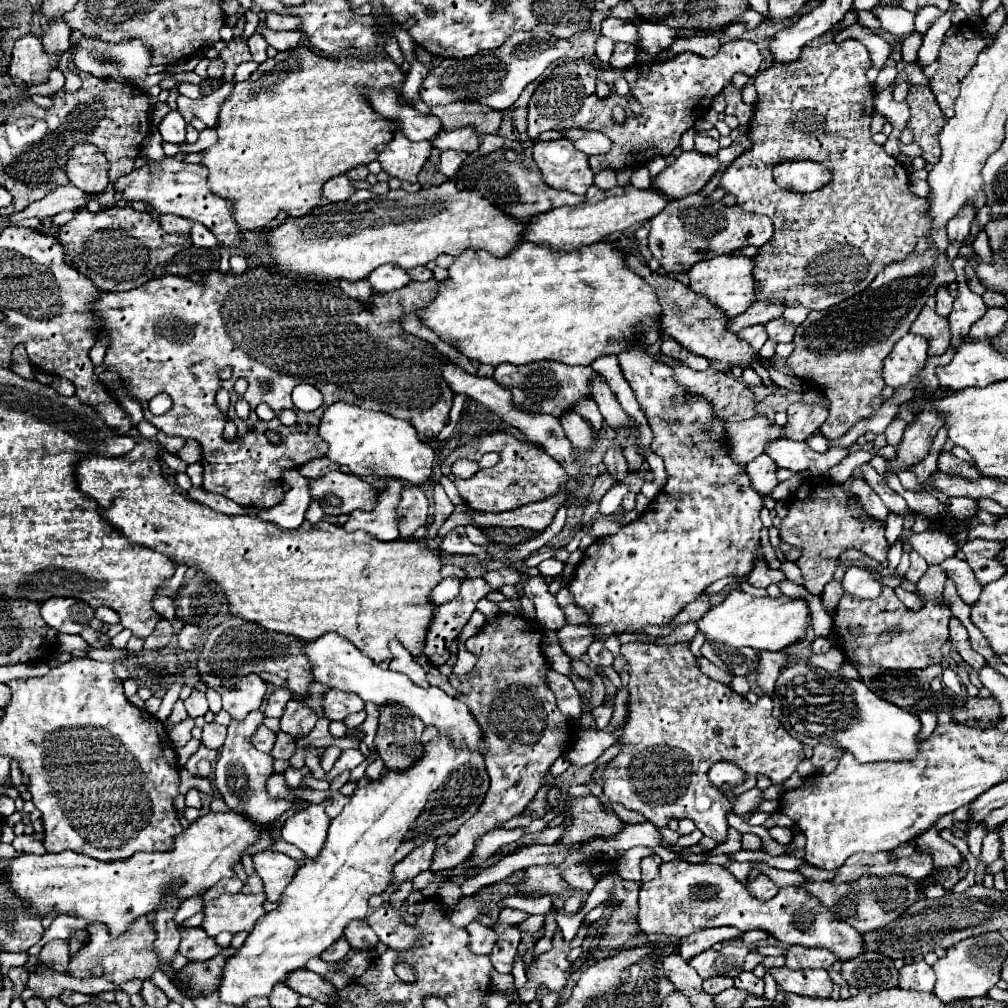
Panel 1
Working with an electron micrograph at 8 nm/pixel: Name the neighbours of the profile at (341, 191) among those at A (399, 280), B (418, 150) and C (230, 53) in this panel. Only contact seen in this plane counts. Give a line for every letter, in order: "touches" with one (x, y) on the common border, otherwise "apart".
A: apart
B: apart
C: apart

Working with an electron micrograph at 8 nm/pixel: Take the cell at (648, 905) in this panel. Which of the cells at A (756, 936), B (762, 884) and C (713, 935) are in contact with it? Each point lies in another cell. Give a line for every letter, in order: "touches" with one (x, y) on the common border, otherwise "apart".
A: touches (760, 929)
B: touches (756, 897)
C: touches (713, 927)

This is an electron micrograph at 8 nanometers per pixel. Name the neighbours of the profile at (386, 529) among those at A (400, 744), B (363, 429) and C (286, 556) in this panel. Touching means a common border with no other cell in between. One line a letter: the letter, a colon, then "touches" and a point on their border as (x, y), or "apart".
A: apart
B: touches (396, 478)
C: touches (369, 533)

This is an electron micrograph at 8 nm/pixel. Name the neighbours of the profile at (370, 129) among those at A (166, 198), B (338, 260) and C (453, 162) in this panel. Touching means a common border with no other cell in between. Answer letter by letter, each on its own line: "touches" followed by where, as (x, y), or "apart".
A: touches (222, 197)
B: touches (307, 213)
C: apart

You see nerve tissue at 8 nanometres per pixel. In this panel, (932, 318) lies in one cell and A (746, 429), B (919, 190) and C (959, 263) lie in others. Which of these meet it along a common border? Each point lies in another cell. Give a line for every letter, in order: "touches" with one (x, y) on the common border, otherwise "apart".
A: apart
B: apart
C: touches (950, 331)

